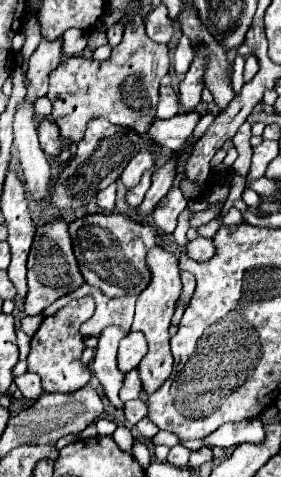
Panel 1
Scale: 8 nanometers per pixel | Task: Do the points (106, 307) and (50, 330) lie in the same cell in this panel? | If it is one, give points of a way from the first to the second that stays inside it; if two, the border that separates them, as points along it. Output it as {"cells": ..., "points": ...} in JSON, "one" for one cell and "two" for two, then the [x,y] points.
{"cells":"two","points":[[80,297],[91,295],[96,302],[93,316],[80,327],[80,333],[85,336]]}

